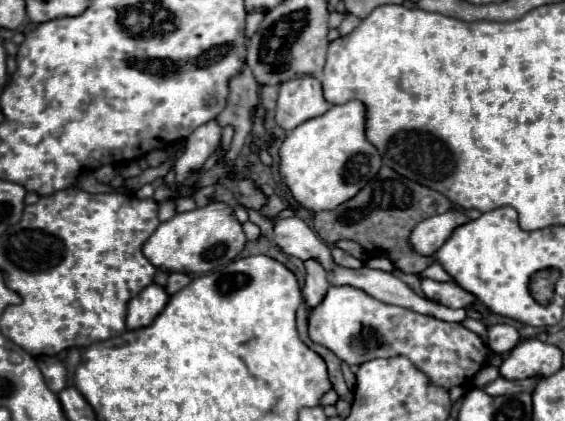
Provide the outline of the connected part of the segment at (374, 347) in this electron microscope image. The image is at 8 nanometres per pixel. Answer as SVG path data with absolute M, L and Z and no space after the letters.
M330 286L326 298L308 316L308 334L314 342L326 346L350 366L360 366L374 358L406 356L428 376L432 386L444 390L472 382L478 370L486 366L492 356L492 350L486 346L482 336L470 332L462 324L444 322L402 306L384 304L352 286Z

